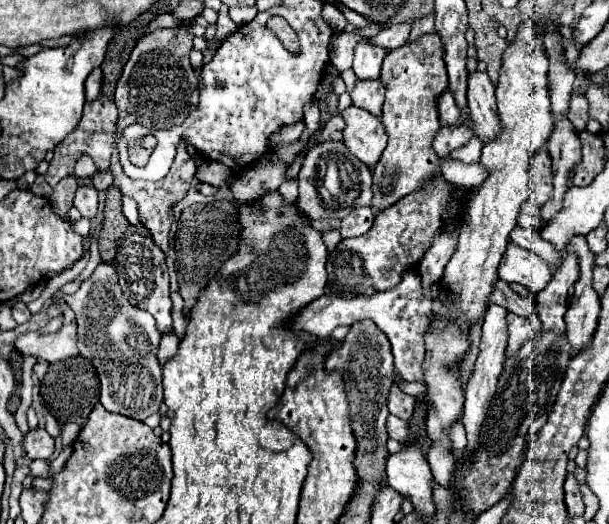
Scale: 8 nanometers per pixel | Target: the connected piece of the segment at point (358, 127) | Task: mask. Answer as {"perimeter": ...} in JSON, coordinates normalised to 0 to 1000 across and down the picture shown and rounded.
{"perimeter":[[[581,200],[565,208],[562,223],[568,231],[565,277],[571,281],[571,288],[578,288],[578,296],[585,296],[611,326],[611,319],[617,319],[634,281],[631,239],[624,235],[621,223]]]}

